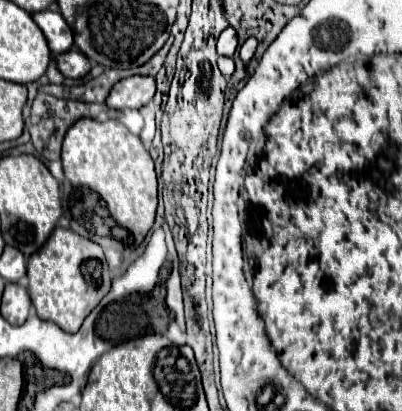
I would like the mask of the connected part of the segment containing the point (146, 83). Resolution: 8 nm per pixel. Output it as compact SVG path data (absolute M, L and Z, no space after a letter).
M130 76L124 80L118 80L108 98L106 106L114 110L126 110L126 108L142 108L146 106L156 92L154 78L150 76Z

